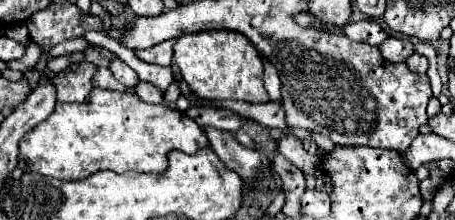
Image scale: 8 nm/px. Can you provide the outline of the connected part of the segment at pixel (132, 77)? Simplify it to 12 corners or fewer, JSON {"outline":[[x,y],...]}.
{"outline":[[113,58],[109,68],[119,82],[135,88],[139,82],[129,66]]}

